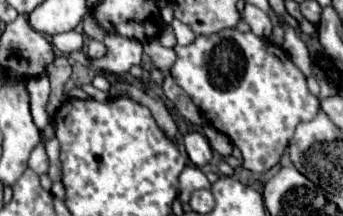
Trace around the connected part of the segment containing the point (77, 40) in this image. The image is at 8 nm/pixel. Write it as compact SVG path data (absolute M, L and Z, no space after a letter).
M68 31L68 33L60 33L52 37L54 45L62 51L62 53L72 53L72 51L80 51L84 47L84 37L78 31Z

